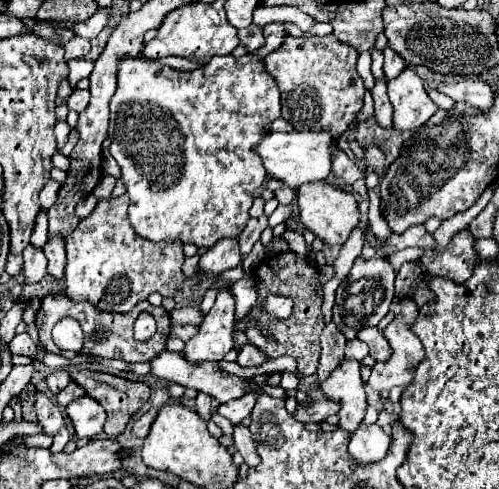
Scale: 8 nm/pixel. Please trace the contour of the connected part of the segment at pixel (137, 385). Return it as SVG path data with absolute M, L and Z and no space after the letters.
M76 370L72 372L72 380L76 384L80 384L88 396L92 396L96 402L102 404L102 408L106 410L108 414L108 420L106 420L106 426L104 426L104 432L110 434L110 436L118 436L122 434L122 430L126 428L126 424L130 422L132 414L138 412L146 400L150 398L150 386L146 382L134 382L134 380L126 380L126 378L118 378L118 376L112 376L112 374L106 374L106 372L94 372L94 370Z

